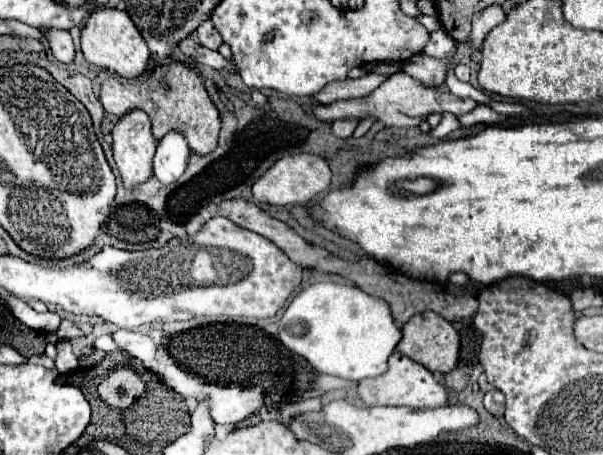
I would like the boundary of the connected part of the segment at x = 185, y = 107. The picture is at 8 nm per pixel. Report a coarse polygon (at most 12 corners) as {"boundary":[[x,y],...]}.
{"boundary":[[180,62],[136,80],[106,80],[100,102],[134,108],[160,140],[184,134],[192,154],[218,144],[220,114]]}

